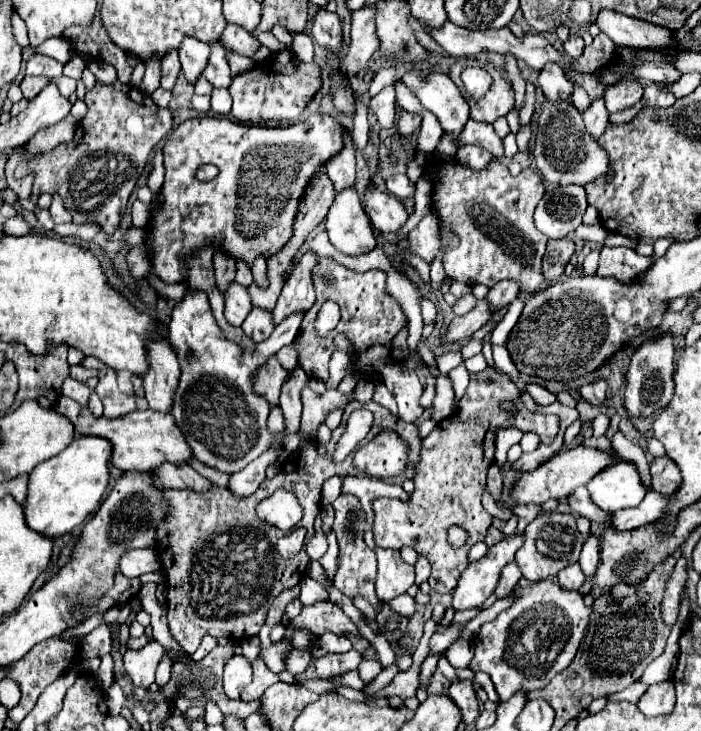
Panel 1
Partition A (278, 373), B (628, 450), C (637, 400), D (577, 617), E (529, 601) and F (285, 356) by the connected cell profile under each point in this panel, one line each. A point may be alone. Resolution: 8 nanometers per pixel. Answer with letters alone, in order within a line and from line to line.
A
B
C
D E
F

